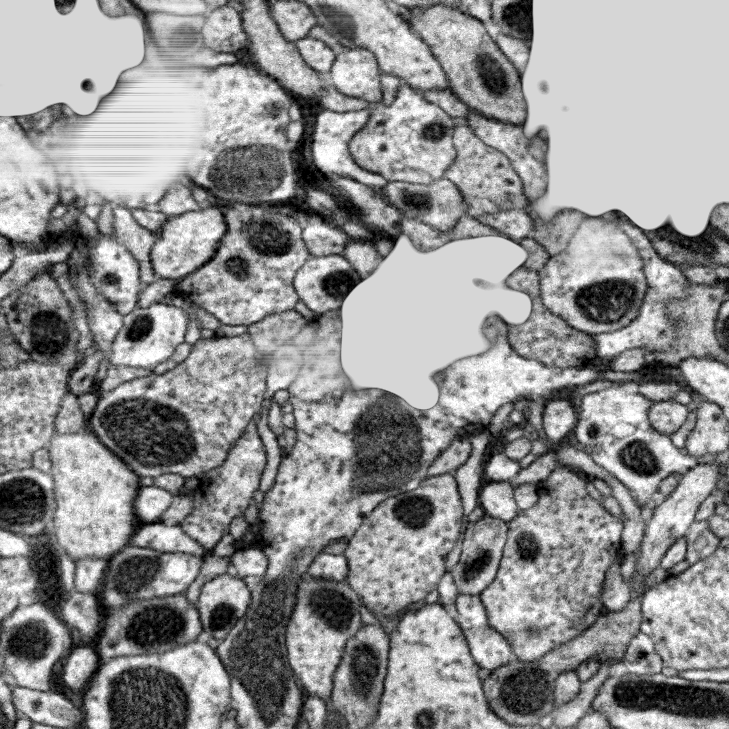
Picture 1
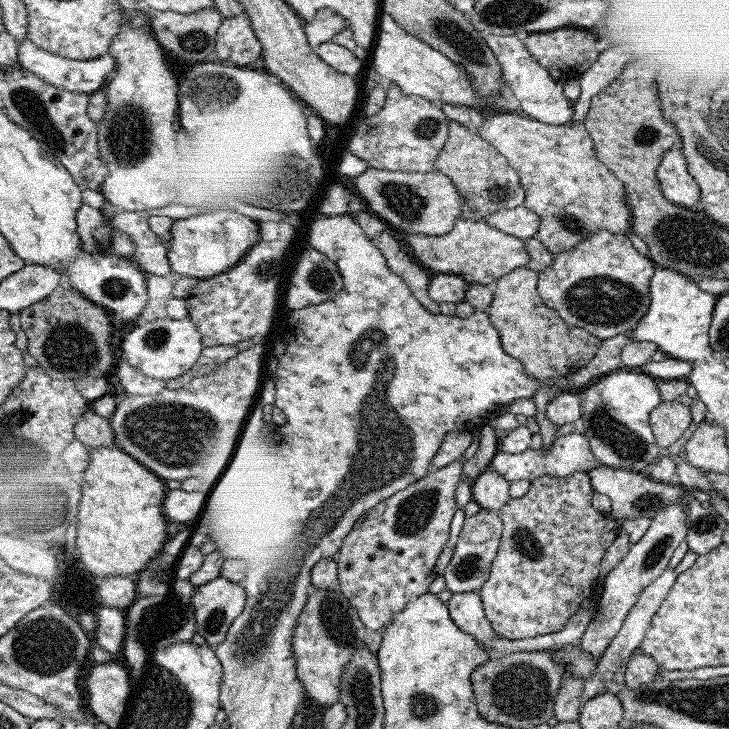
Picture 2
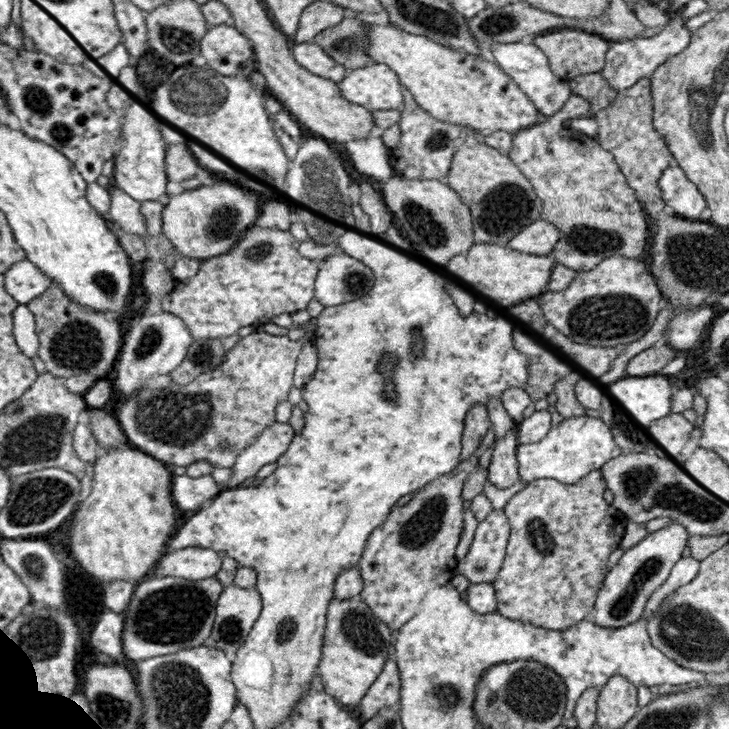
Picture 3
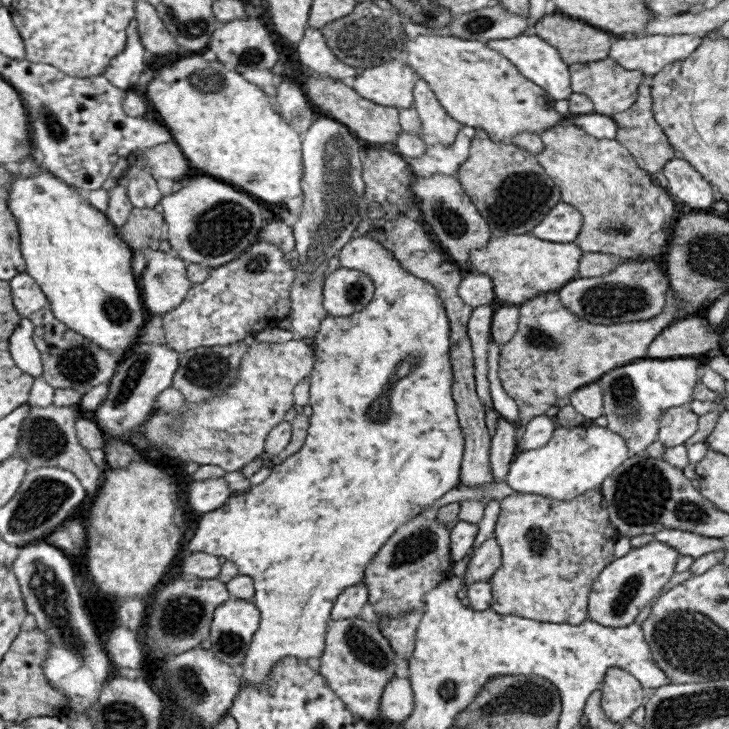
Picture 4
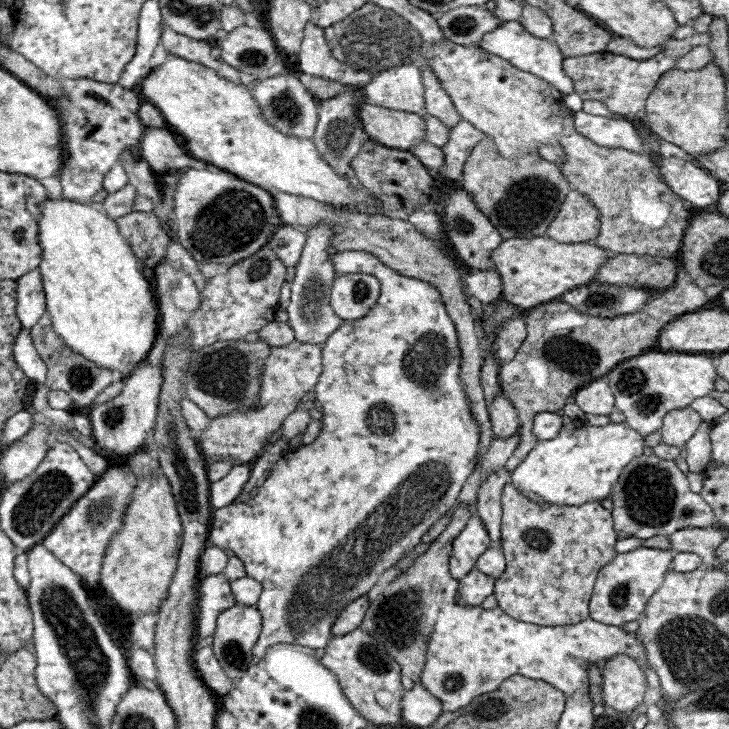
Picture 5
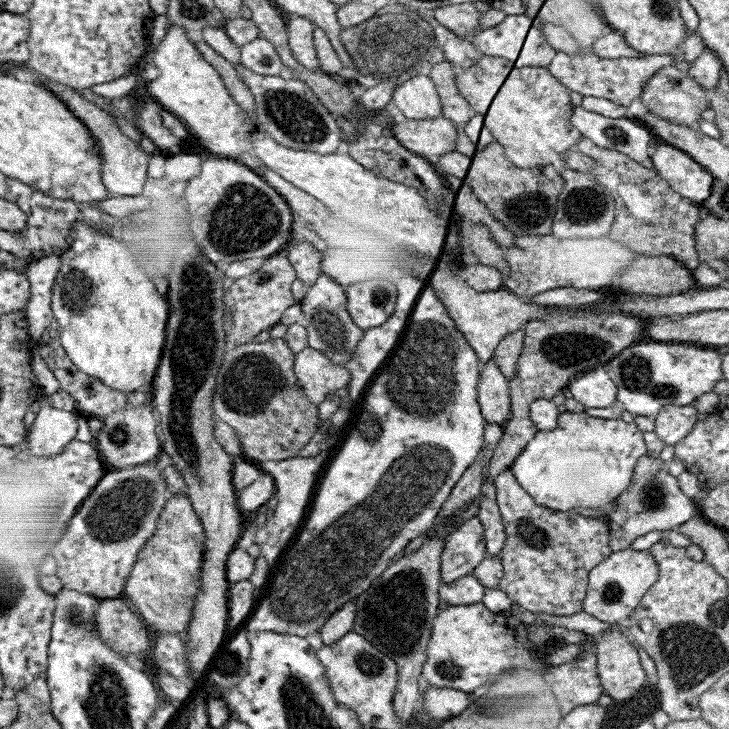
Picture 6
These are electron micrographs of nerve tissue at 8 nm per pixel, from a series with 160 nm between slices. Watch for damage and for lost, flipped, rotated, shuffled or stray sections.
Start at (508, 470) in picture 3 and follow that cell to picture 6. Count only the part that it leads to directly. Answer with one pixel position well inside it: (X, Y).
(492, 396)

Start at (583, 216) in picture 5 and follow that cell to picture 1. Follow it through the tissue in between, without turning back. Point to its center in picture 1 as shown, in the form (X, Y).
(516, 224)

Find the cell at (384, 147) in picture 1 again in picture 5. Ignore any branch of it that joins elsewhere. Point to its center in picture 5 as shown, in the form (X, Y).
(438, 104)

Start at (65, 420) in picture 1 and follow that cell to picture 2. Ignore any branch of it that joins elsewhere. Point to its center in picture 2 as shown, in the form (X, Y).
(97, 432)

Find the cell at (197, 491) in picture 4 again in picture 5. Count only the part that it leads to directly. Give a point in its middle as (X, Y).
(224, 493)

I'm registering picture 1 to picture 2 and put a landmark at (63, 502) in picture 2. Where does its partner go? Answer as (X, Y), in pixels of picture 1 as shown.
(52, 498)

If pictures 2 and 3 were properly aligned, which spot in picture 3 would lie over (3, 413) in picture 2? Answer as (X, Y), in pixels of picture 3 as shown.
(0, 404)

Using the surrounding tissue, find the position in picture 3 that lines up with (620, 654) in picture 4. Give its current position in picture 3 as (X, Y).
(623, 649)

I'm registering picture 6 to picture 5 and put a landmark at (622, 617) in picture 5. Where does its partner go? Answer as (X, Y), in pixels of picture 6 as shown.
(618, 615)

